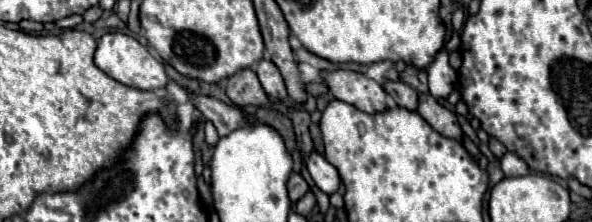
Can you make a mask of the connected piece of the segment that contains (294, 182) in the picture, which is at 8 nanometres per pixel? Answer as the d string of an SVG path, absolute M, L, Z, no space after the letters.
M291 174L291 178L289 178L289 198L295 202L295 200L303 198L307 192L309 192L309 184L305 182L305 178L299 176L299 174Z

